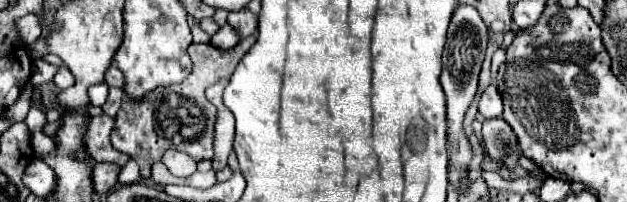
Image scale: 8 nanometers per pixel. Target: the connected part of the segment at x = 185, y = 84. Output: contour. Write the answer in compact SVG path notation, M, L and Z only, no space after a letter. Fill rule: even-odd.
M255 36L245 38L231 50L219 50L211 44L191 44L189 56L193 60L193 70L183 82L171 86L171 90L155 90L149 94L149 98L145 98L145 102L123 100L123 106L115 116L115 128L111 132L113 148L131 156L139 164L143 178L151 176L151 166L161 160L165 150L185 152L195 162L213 160L217 108L205 98L205 88L221 78L229 78L253 44ZM195 106L201 110L195 110Z

